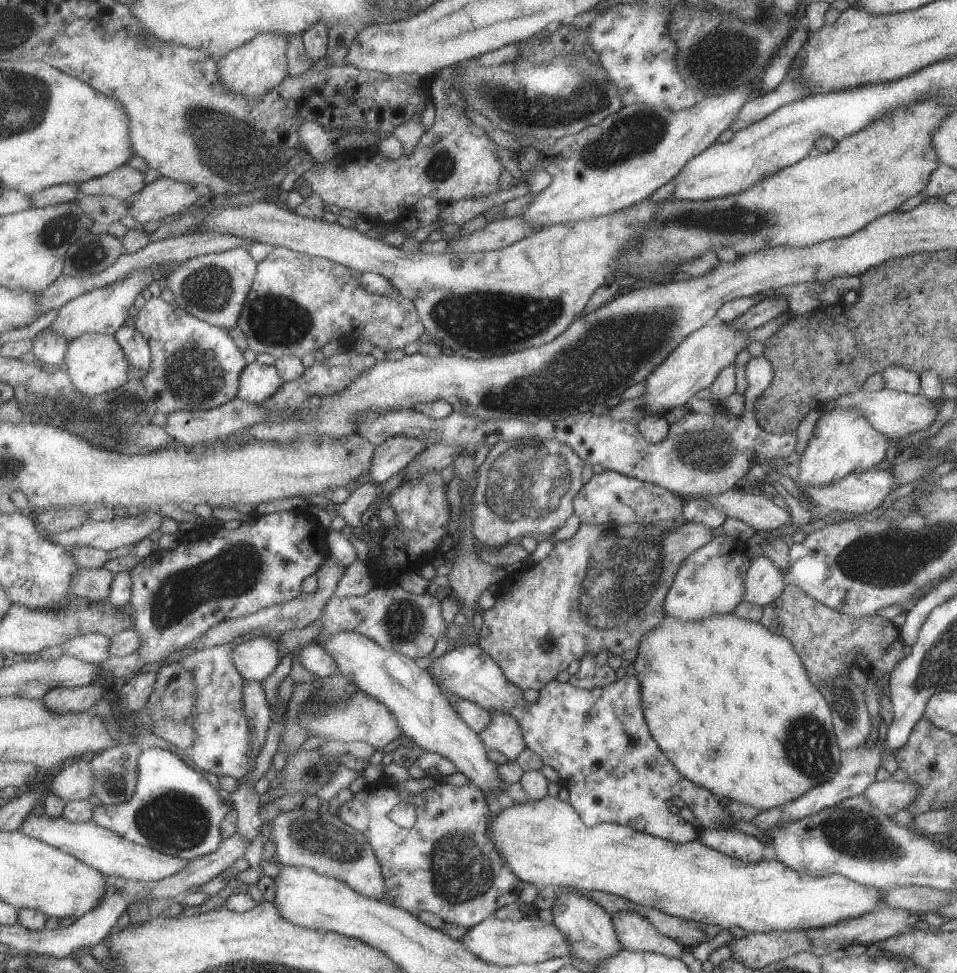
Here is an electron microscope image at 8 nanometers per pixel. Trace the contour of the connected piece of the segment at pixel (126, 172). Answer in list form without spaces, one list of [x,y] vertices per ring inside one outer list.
[[[125,165],[107,176],[82,184],[81,190],[84,196],[112,196],[125,201],[133,194],[141,194],[147,186],[143,171]]]

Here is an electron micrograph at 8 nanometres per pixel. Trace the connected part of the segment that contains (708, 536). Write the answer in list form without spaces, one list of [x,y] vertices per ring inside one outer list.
[[[582,521],[580,531],[571,540],[556,540],[555,549],[544,560],[527,564],[514,574],[516,578],[508,576],[502,582],[497,606],[483,614],[491,634],[480,639],[480,646],[520,688],[542,689],[574,662],[588,654],[595,658],[602,650],[607,650],[609,656],[620,656],[625,664],[634,664],[643,637],[665,618],[665,597],[679,569],[690,554],[713,540],[711,531],[697,523],[664,527]]]

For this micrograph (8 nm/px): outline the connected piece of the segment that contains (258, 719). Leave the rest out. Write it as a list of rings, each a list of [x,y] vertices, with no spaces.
[[[256,680],[247,681],[245,700],[248,717],[251,719],[252,726],[255,727],[255,747],[257,752],[253,761],[254,770],[259,751],[268,740],[268,732],[270,732],[270,724],[272,724],[274,712],[272,712],[262,682]]]

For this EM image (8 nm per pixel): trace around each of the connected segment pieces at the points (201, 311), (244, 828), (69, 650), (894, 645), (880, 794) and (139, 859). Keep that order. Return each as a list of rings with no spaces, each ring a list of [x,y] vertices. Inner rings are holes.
[[[246,247],[201,255],[184,262],[183,268],[168,278],[168,286],[176,295],[177,304],[190,311],[193,316],[232,330],[239,327],[259,274],[259,264]]]
[[[243,784],[239,790],[230,793],[238,814],[237,832],[250,843],[261,835],[264,828],[262,820],[262,798],[254,784]]]
[[[84,633],[69,639],[62,648],[65,655],[81,659],[89,664],[102,665],[113,657],[110,651],[112,642],[110,635]]]
[[[786,585],[785,590],[775,602],[765,605],[762,619],[759,622],[767,630],[784,636],[792,644],[804,664],[809,680],[820,692],[824,692],[824,687],[831,684],[839,674],[848,675],[852,667],[859,667],[868,678],[877,679],[876,683],[882,687],[883,677],[890,675],[905,658],[906,644],[903,642],[901,630],[894,626],[892,620],[889,621],[878,615],[852,617],[846,613],[840,613],[808,597],[796,586]]]
[[[889,779],[884,782],[872,782],[863,796],[874,809],[890,817],[899,810],[906,809],[915,800],[916,792],[917,787],[909,780],[894,782]]]
[[[44,810],[36,811],[28,818],[22,831],[55,848],[74,854],[79,860],[104,872],[108,877],[121,877],[146,883],[159,882],[191,868],[191,862],[187,859],[166,855],[148,846],[127,840],[114,830],[99,826],[93,820],[91,822],[74,823],[65,816],[51,818],[47,816]]]

